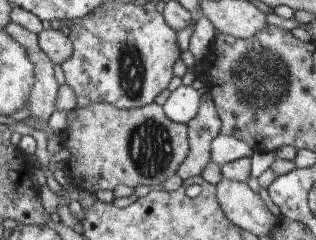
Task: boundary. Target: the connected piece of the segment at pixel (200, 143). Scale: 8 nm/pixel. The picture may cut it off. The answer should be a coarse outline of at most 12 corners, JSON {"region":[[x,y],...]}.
{"region":[[208,92],[187,126],[189,155],[176,173],[202,175],[222,123]]}

